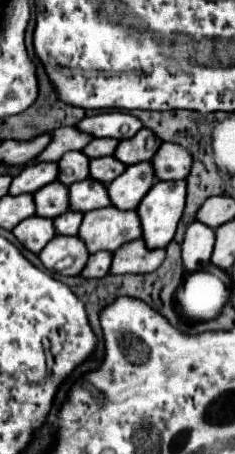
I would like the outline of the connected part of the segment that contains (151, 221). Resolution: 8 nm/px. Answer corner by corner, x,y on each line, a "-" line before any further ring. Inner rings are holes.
157,181
149,195
139,203
143,239
149,249
167,247
175,235
177,223
183,215
187,199
187,183
181,181

